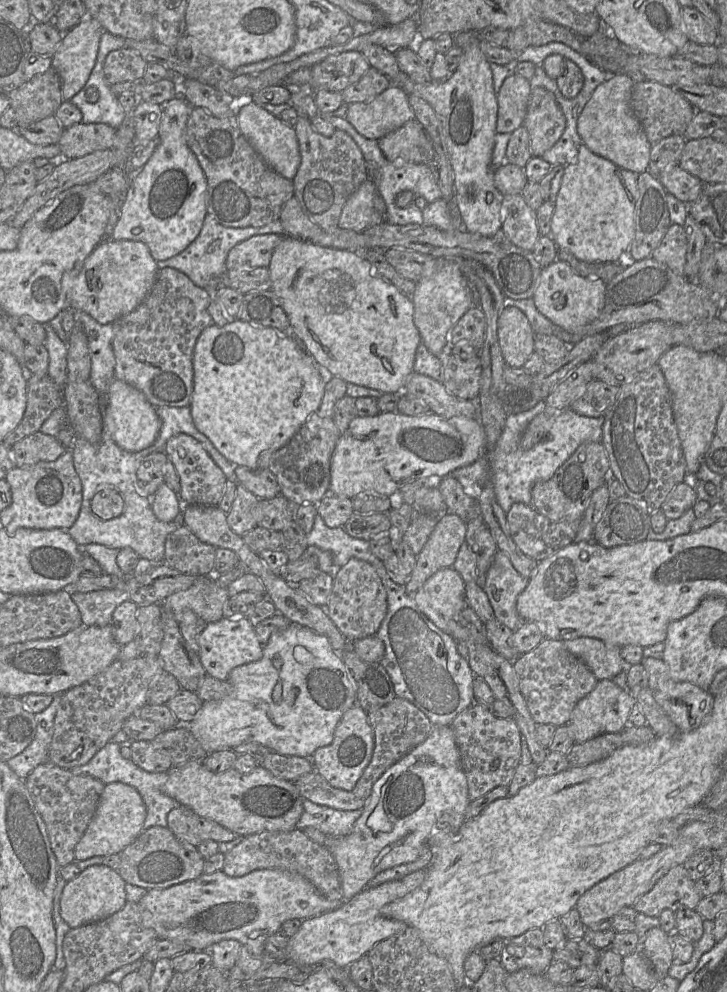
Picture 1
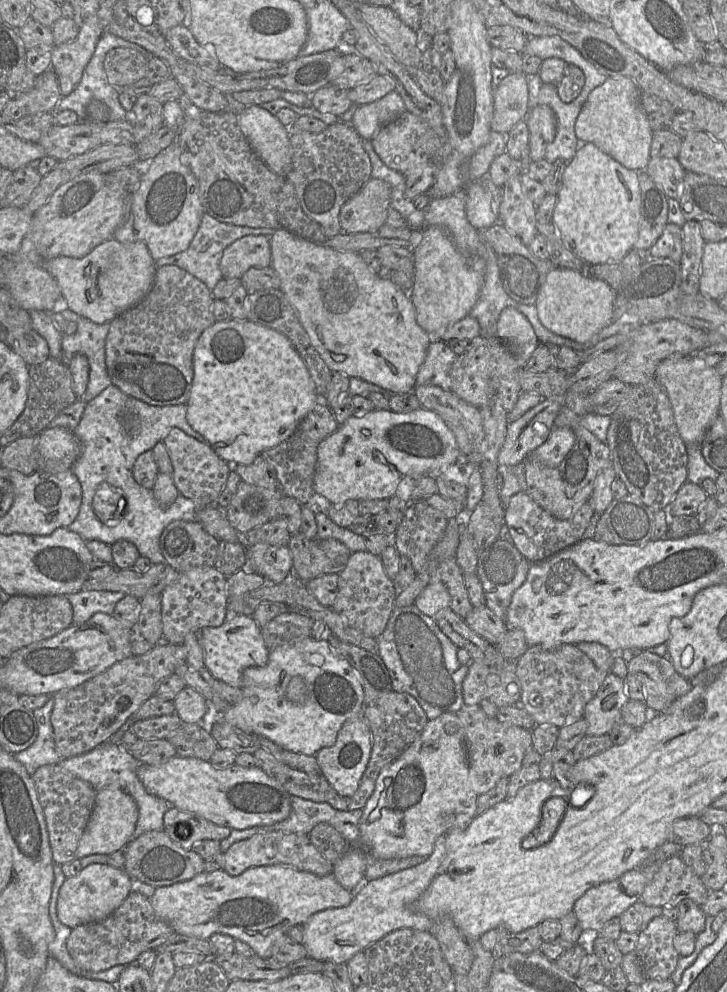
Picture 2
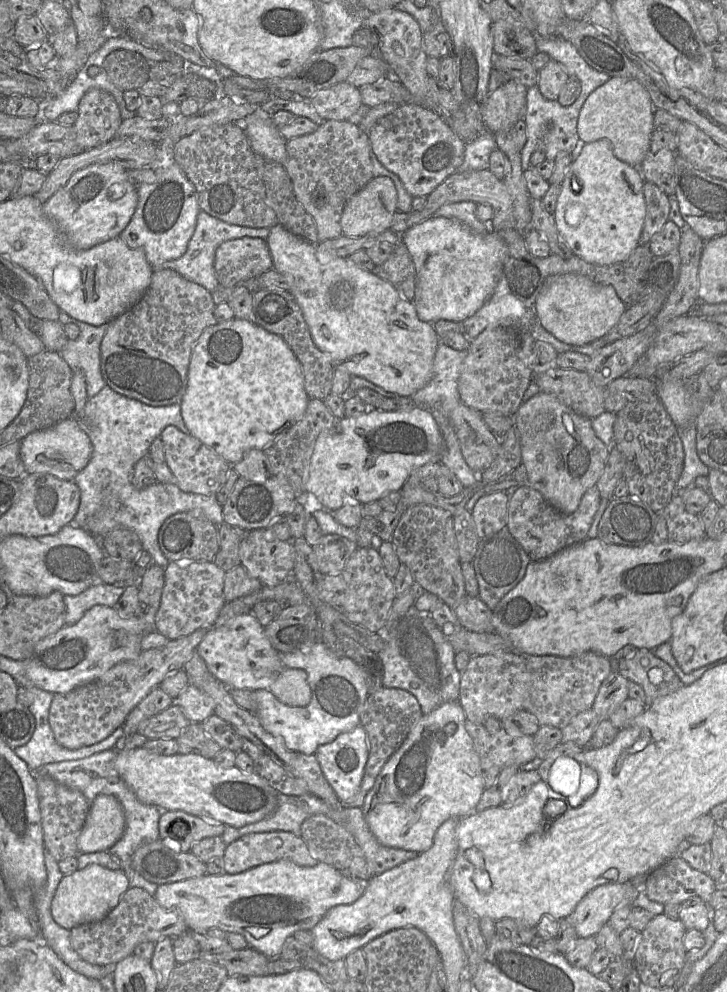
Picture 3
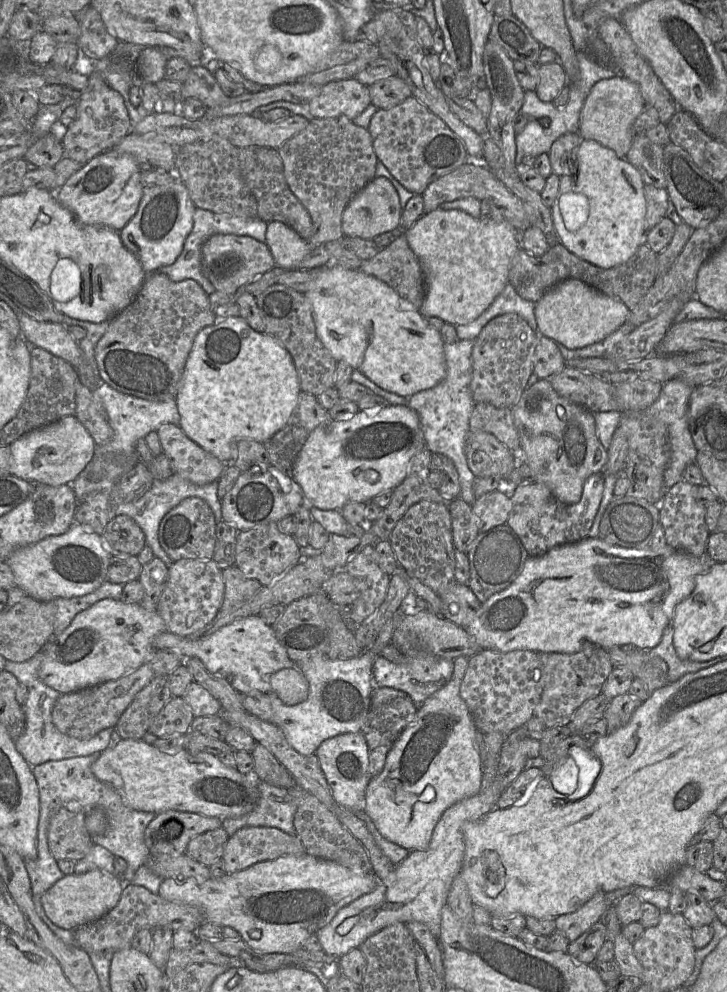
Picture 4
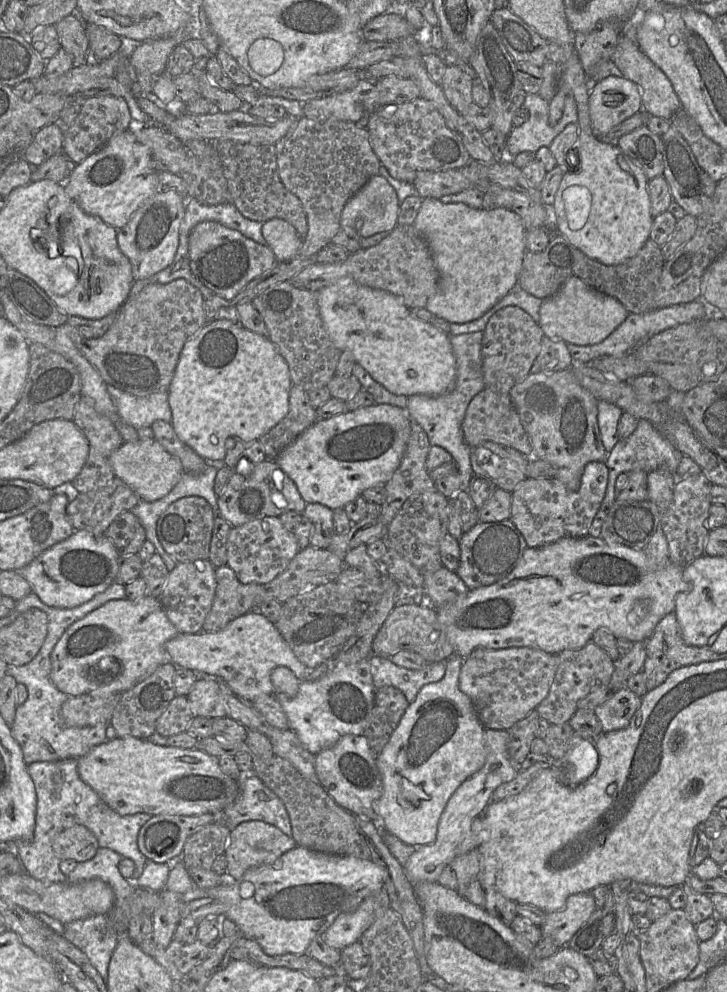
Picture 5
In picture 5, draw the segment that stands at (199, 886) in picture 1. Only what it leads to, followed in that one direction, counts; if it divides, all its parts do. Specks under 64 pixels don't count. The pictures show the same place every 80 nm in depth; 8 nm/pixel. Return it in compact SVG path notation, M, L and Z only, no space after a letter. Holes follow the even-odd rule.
M297 845L273 863L249 869L239 880L227 878L221 885L209 889L200 889L194 883L180 858L171 865L165 889L182 895L185 904L200 898L212 898L226 904L228 910L223 916L236 924L243 937L255 940L266 954L277 956L304 954L310 942L322 935L340 914L355 910L367 897L384 891L385 880L384 868L372 859L328 854Z

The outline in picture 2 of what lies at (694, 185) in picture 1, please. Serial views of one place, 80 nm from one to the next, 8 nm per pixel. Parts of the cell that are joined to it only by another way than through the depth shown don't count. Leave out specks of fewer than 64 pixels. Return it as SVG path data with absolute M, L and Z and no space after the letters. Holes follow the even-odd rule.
M650 158L645 172L668 198L679 201L687 171L676 158Z

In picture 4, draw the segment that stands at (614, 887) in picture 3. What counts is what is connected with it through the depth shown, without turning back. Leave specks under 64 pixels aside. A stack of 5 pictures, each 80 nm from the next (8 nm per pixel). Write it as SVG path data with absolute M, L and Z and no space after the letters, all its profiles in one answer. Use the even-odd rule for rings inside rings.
M597 892L575 912L556 917L556 930L572 942L598 922L609 906L608 894Z

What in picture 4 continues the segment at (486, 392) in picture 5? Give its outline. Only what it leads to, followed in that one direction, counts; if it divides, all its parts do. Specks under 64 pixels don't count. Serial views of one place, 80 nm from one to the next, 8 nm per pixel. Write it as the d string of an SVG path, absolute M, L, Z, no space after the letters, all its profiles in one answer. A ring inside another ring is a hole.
M476 403L470 415L469 430L490 433L512 452L520 452L520 438L514 425L511 408Z

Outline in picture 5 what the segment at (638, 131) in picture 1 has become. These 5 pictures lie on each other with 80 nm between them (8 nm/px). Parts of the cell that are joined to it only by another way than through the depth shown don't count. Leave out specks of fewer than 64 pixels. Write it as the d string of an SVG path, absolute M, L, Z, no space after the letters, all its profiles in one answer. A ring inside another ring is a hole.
M607 76L589 94L589 115L595 137L607 134L642 108L640 89L633 81Z

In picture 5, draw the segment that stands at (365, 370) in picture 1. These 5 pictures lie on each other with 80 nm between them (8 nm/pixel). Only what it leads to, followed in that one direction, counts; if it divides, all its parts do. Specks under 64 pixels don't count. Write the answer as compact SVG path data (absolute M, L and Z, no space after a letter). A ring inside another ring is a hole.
M280 218L264 222L262 235L279 263L292 260L302 246L302 237L296 229ZM350 277L316 291L320 316L333 344L342 352L352 352L371 377L389 392L406 397L422 394L440 396L450 392L456 382L456 359L450 344L450 335L411 313L403 300L390 292L361 285Z

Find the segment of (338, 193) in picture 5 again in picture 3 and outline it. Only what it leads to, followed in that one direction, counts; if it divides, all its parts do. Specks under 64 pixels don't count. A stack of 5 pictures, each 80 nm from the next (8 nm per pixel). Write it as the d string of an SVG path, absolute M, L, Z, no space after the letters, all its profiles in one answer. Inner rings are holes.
M325 120L313 133L288 140L286 150L287 158L283 166L292 181L296 199L316 223L318 241L341 236L340 219L346 203L374 177L368 134L348 120Z

